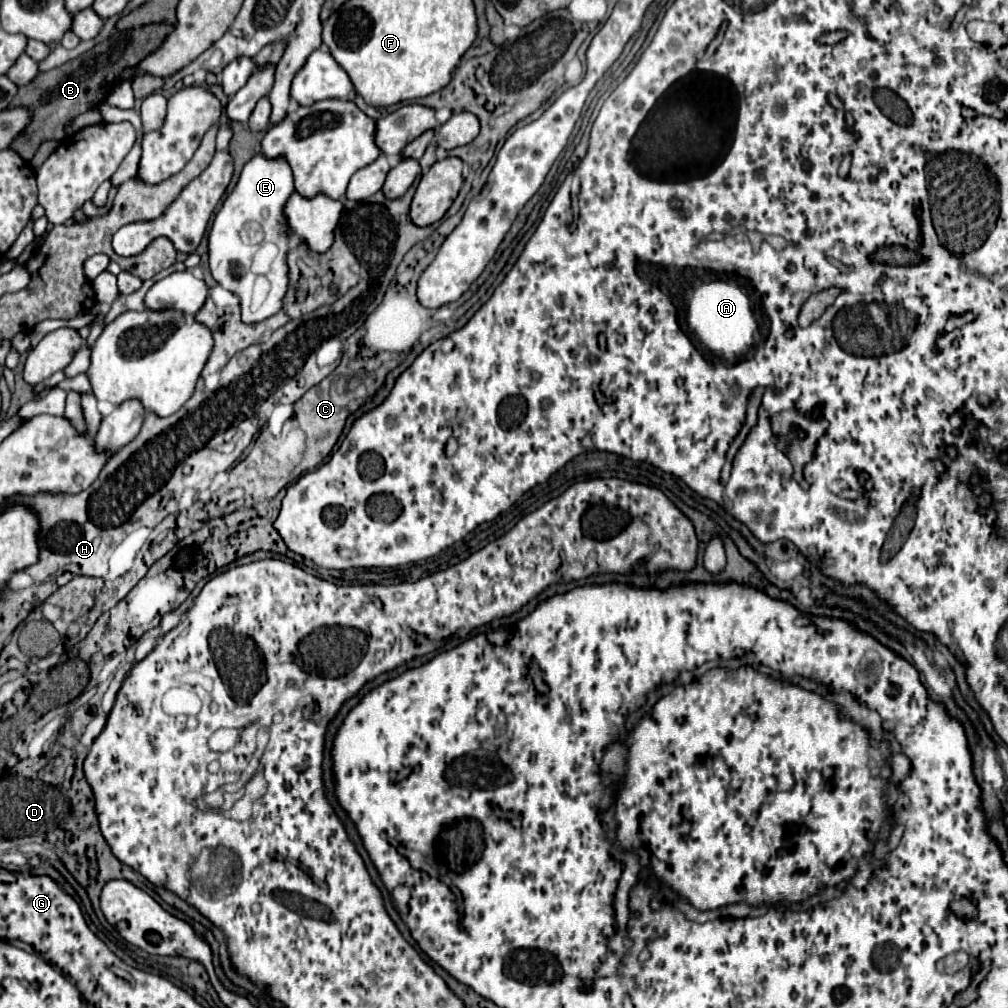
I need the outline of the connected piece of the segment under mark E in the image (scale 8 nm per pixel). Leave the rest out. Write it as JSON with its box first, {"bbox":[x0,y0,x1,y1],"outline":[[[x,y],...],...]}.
{"bbox":[209,155,295,323],"outline":[[[255,155],[245,163],[237,185],[225,197],[217,211],[209,237],[209,269],[213,279],[227,291],[239,297],[243,323],[259,323],[283,307],[283,297],[289,285],[289,227],[285,217],[285,203],[295,193],[291,167],[283,159],[263,159]]]}

